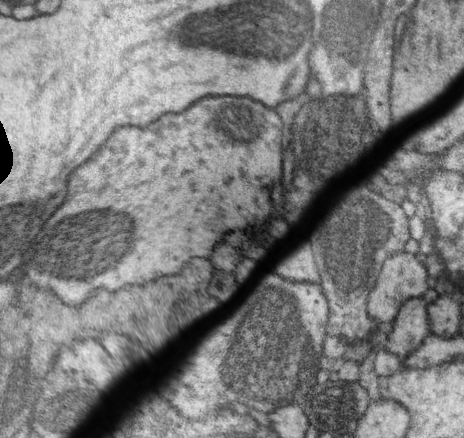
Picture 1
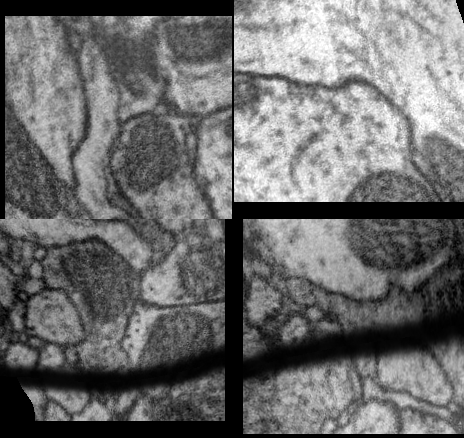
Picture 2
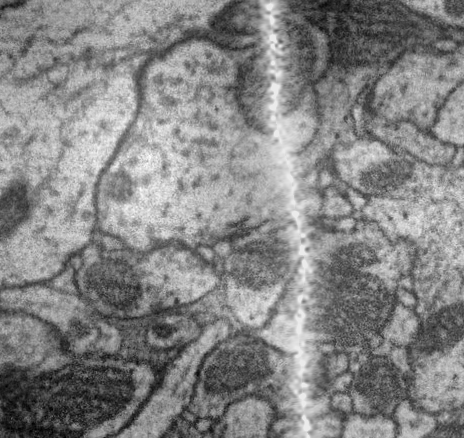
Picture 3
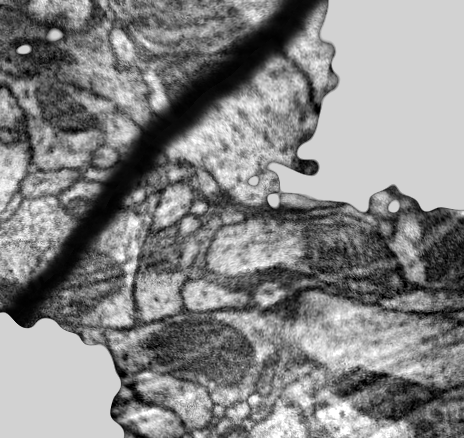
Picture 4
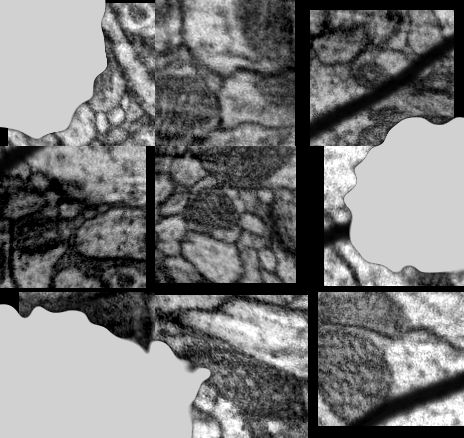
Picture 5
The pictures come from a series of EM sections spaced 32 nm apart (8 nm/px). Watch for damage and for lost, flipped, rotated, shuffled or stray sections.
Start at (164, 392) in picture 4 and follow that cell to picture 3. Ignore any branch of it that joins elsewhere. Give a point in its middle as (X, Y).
(245, 429)

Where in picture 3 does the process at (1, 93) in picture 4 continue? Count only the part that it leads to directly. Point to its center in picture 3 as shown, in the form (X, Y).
(457, 124)

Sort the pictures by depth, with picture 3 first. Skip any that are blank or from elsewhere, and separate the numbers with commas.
3, 2, 5, 1, 4

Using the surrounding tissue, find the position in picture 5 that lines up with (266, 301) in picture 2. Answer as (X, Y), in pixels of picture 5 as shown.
(14, 201)

